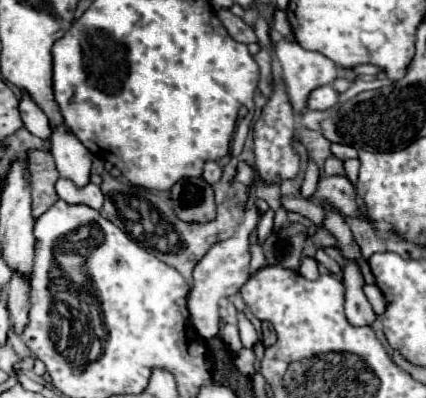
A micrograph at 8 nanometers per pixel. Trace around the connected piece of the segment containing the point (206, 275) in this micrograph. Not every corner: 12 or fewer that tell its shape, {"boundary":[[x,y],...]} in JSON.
{"boundary":[[249,198],[235,236],[197,262],[187,298],[191,324],[219,332],[219,300],[251,276],[249,236],[261,220]]}

